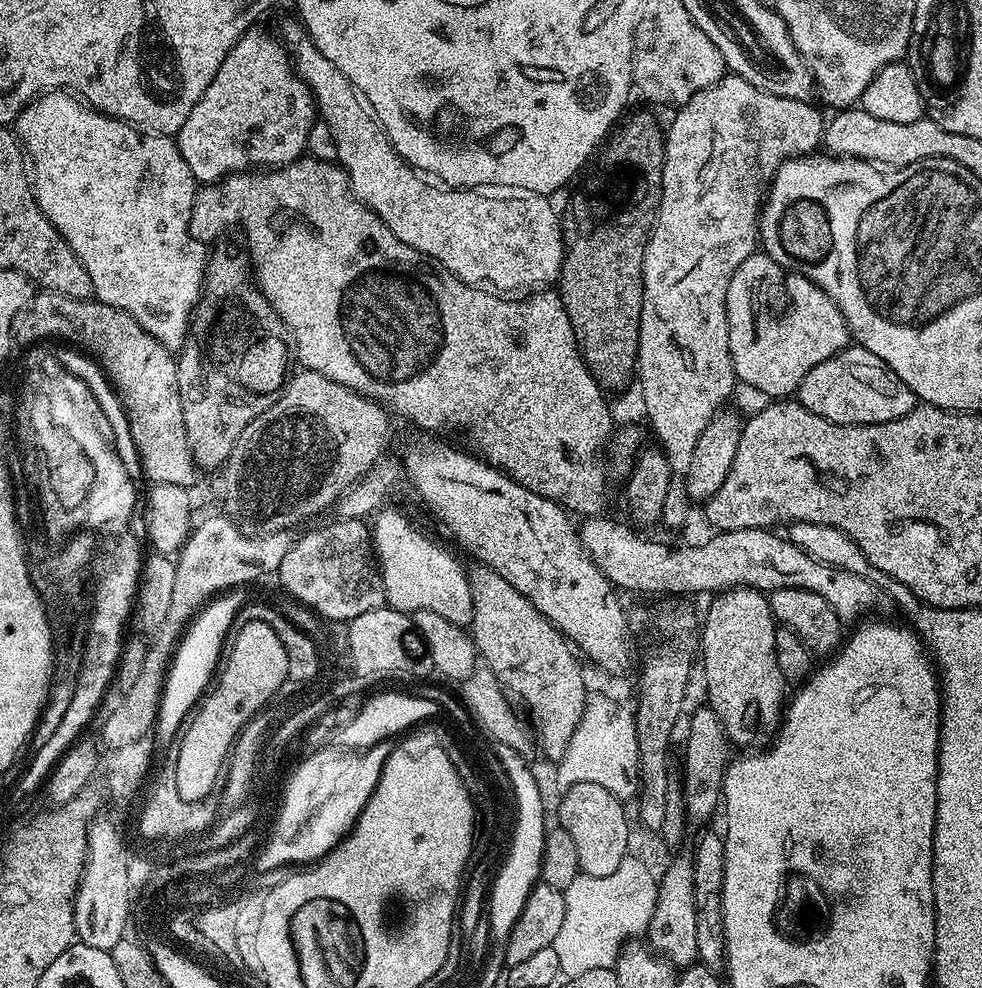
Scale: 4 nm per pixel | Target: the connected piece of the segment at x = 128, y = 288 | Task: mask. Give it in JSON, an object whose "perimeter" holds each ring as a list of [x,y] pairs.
{"perimeter":[[[64,90],[46,92],[43,96],[36,97],[32,103],[25,104],[14,121],[14,133],[30,161],[30,187],[36,195],[36,202],[54,230],[68,243],[70,250],[74,250],[86,274],[90,274],[95,299],[123,312],[129,312],[146,331],[154,338],[158,338],[158,342],[162,342],[162,346],[179,350],[188,337],[188,323],[192,320],[192,310],[196,306],[196,299],[199,298],[200,288],[204,284],[204,266],[208,262],[209,253],[206,251],[205,241],[194,238],[190,234],[190,218],[196,201],[198,181],[194,178],[190,166],[186,166],[186,158],[182,158],[175,139],[171,136],[141,134],[131,124],[106,116],[103,112],[97,112],[95,108]]]}

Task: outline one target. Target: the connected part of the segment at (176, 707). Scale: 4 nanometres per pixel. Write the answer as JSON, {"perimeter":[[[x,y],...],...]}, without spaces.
{"perimeter":[[[229,590],[209,600],[196,613],[195,620],[188,625],[182,639],[177,643],[172,667],[168,669],[168,678],[164,682],[164,692],[160,695],[160,709],[156,712],[154,737],[156,736],[156,744],[160,750],[171,747],[172,740],[178,736],[182,725],[211,685],[214,673],[221,663],[226,641],[233,631],[236,615],[246,603],[246,597],[242,593],[240,590]]]}

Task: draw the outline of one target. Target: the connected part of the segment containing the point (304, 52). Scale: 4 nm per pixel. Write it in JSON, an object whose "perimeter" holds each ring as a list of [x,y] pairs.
{"perimeter":[[[299,19],[282,21],[278,36],[290,53],[296,73],[304,79],[316,99],[319,119],[324,120],[326,126],[330,126],[330,134],[334,134],[334,146],[338,146],[336,160],[348,176],[352,193],[382,220],[394,238],[436,260],[458,279],[468,284],[487,286],[500,294],[532,294],[559,281],[565,254],[564,229],[561,213],[551,204],[553,201],[549,197],[501,184],[487,184],[481,188],[435,188],[427,184],[424,181],[427,179],[396,153],[396,147],[380,127],[374,106],[370,106],[366,94],[362,94],[362,90],[358,90],[358,86],[354,86],[354,82],[350,82],[350,78],[346,78],[346,74],[330,62],[330,58],[320,53]]]}

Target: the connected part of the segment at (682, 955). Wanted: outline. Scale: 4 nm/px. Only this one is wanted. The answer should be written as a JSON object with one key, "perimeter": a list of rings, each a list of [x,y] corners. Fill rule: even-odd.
{"perimeter":[[[691,855],[676,856],[659,877],[657,906],[646,931],[646,943],[673,968],[683,970],[698,960],[698,914],[694,902],[694,870]]]}

